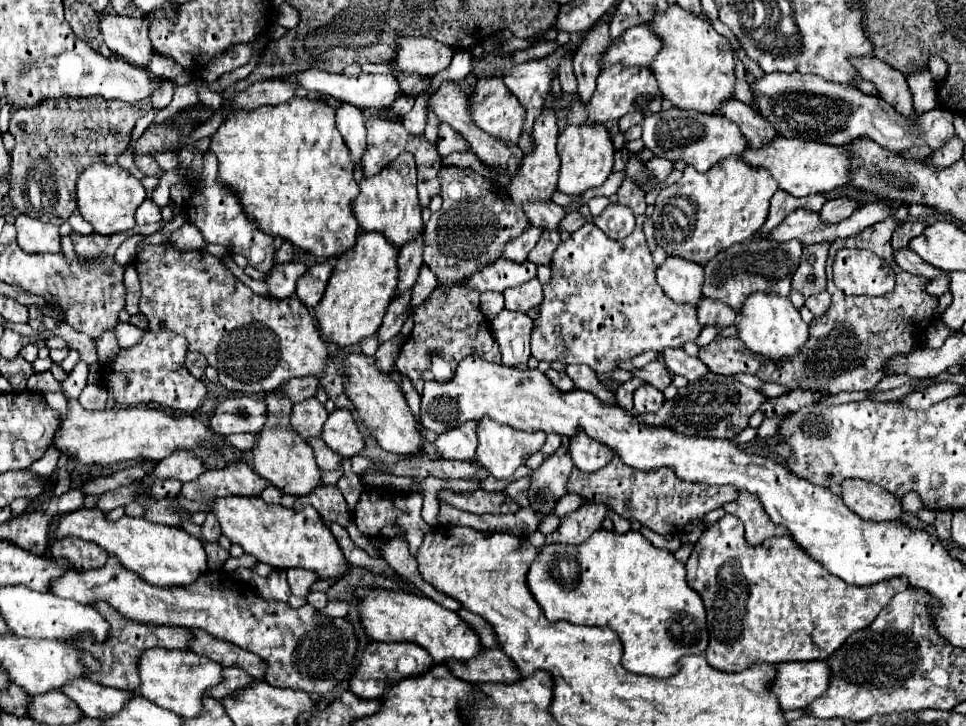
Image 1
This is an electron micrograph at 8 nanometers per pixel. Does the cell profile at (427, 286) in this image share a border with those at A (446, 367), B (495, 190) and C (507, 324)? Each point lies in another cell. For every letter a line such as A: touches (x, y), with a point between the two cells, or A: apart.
A: touches (427, 298)
B: touches (433, 273)
C: apart

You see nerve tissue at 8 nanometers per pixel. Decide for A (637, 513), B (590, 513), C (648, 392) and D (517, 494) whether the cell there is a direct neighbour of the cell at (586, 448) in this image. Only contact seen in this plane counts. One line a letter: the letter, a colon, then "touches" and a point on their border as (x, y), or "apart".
A: touches (596, 469)
B: apart
C: apart
D: apart

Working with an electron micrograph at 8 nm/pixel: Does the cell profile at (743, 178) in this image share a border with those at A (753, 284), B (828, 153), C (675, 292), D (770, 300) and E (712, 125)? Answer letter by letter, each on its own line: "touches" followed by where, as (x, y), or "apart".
A: touches (726, 249)
B: touches (761, 167)
C: touches (685, 259)
D: apart
E: touches (713, 166)

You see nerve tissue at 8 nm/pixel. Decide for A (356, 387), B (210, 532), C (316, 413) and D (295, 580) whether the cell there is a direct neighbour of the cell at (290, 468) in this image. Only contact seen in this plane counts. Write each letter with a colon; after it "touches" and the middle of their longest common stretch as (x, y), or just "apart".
A: apart
B: apart
C: touches (293, 427)
D: apart

